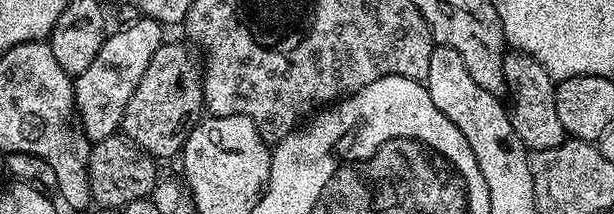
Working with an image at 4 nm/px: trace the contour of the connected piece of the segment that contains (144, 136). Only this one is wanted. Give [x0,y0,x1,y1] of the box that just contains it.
[121,42,203,161]

